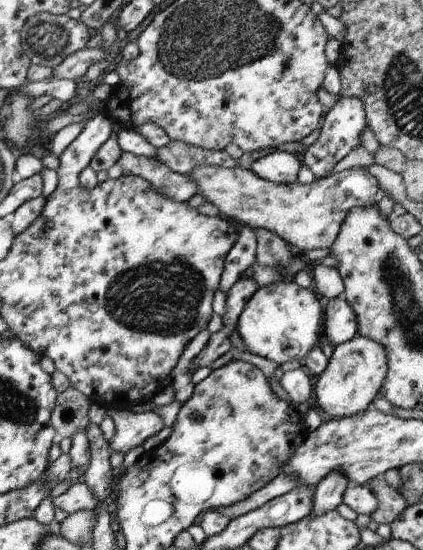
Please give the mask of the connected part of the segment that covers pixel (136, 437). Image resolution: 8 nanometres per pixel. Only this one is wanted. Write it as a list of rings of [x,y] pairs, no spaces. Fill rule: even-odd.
[[[107,409],[107,412],[113,418],[114,425],[116,426],[115,437],[108,441],[111,452],[118,450],[126,454],[132,448],[143,445],[147,438],[159,434],[163,430],[164,420],[155,411],[149,410],[146,413],[134,413],[131,409]]]

